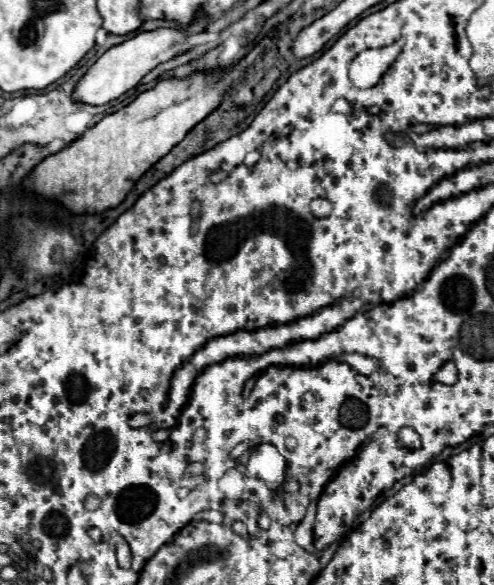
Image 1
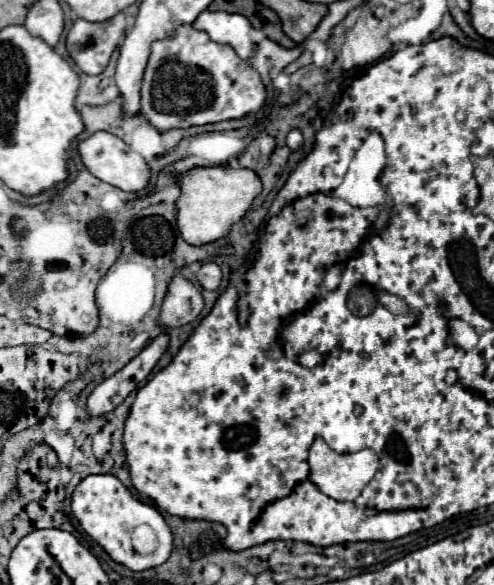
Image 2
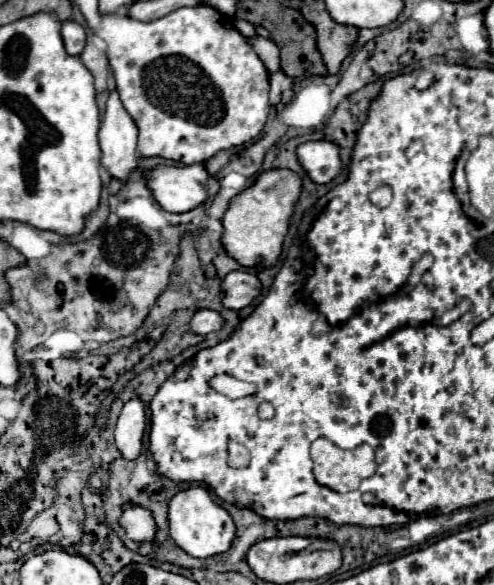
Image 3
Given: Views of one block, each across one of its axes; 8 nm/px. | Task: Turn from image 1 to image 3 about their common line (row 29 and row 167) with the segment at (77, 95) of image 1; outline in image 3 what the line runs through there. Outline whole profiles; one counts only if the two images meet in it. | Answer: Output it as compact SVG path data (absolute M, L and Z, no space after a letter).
M204 164L158 166L150 172L148 186L156 202L168 212L188 212L206 202L208 170Z

